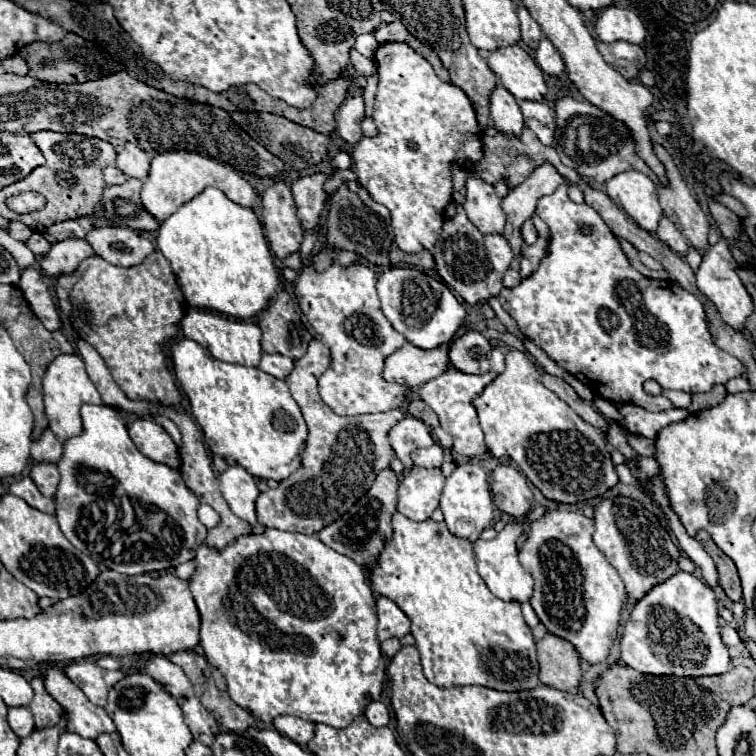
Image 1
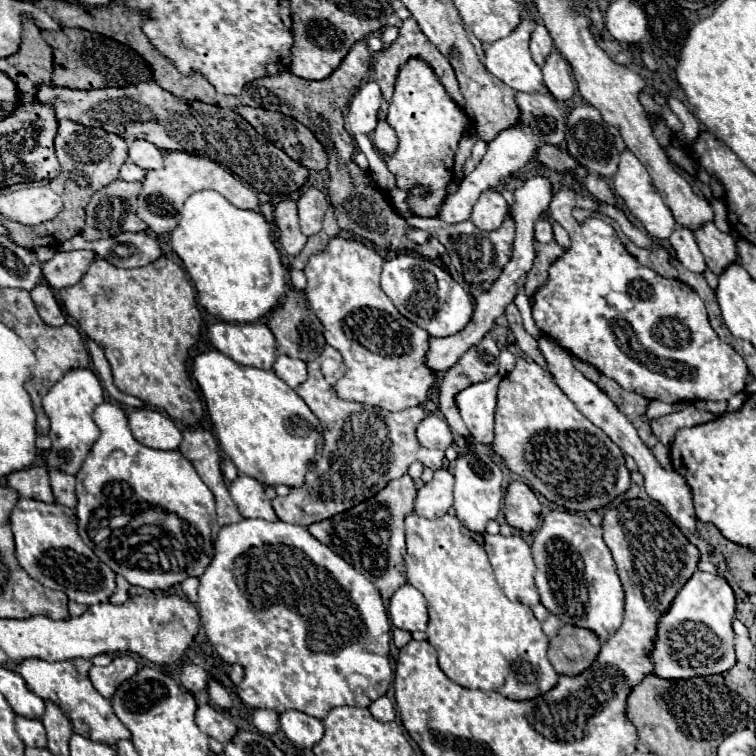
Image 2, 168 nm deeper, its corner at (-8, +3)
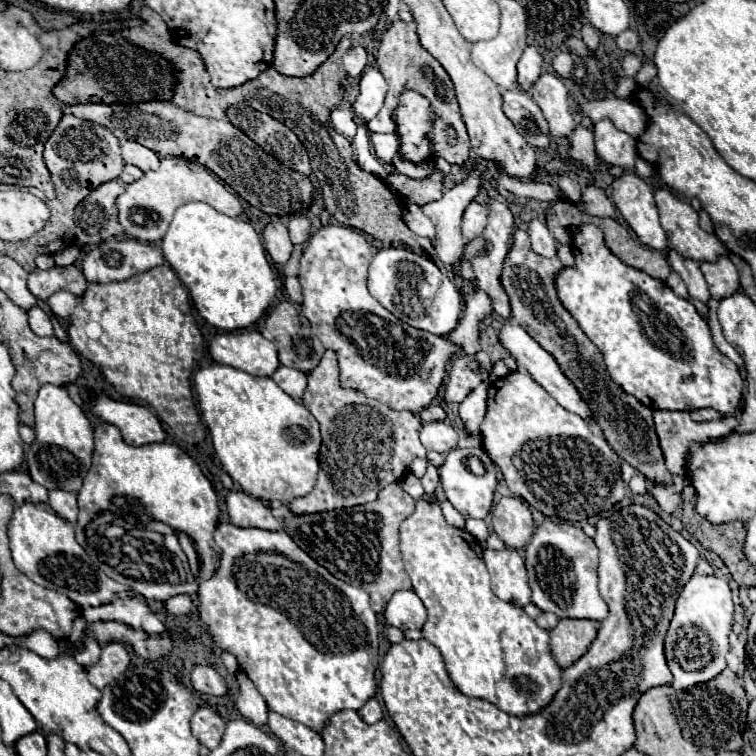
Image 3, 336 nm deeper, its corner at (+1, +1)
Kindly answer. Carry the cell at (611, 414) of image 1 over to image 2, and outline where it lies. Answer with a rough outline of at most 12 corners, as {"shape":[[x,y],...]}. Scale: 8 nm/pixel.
{"shape":[[658,400],[648,404],[648,418],[660,418],[680,410],[680,404],[664,404]]}

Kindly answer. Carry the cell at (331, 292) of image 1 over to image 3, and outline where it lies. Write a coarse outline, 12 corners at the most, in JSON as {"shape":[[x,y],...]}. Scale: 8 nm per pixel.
{"shape":[[329,224],[305,244],[301,310],[343,388],[431,404],[457,348],[367,290],[373,252]]}

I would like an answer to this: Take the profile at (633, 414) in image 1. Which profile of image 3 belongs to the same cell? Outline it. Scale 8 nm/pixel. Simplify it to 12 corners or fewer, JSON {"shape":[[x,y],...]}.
{"shape":[[653,410],[667,470],[685,474],[695,442],[717,440],[741,422],[731,416],[695,422],[689,412]]}

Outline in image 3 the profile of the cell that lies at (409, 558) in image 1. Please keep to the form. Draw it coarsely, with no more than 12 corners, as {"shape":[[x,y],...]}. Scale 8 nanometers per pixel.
{"shape":[[419,500],[403,564],[453,684],[515,716],[561,688],[549,632]]}

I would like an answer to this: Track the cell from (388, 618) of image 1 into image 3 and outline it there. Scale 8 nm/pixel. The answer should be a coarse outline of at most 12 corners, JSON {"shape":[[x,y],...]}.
{"shape":[[399,590],[385,620],[399,630],[421,630],[427,610],[413,590]]}

